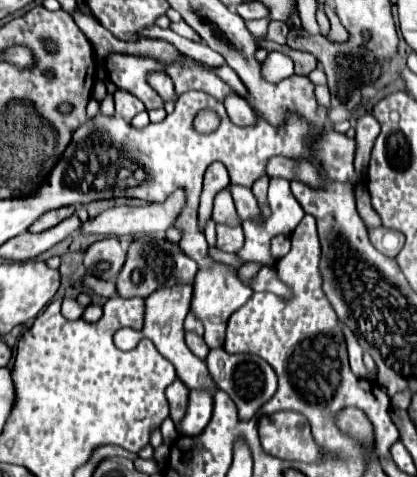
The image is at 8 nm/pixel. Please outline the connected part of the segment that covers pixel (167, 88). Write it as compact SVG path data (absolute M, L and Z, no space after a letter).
M154 71L154 73L148 75L148 83L166 101L166 107L164 109L168 113L172 113L174 111L174 85L172 85L172 79L168 75L164 75L162 71Z

